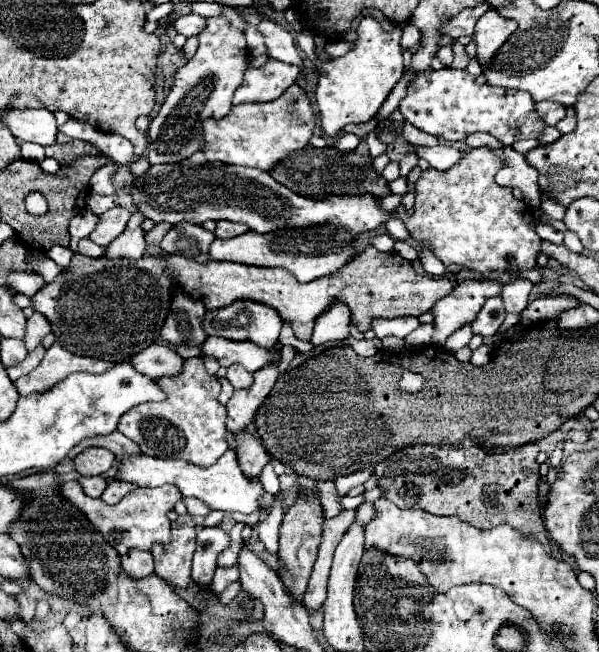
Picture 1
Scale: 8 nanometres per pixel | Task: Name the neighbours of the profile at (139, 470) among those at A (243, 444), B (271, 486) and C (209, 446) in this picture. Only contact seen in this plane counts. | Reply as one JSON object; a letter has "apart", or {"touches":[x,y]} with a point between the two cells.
{"A":{"touches":[243,469]},"B":{"touches":[263,484]},"C":{"touches":[184,460]}}

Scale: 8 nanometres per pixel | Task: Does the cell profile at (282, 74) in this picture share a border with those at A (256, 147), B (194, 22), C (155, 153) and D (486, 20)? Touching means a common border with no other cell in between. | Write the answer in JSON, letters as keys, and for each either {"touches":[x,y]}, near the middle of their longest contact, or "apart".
{"A":{"touches":[265,101]},"B":"apart","C":{"touches":[238,86]},"D":"apart"}

